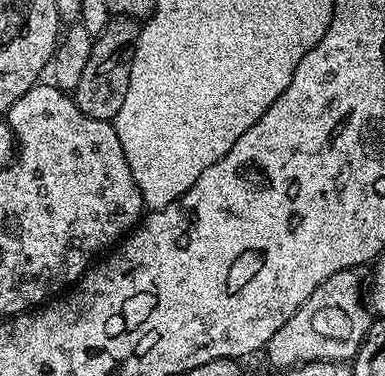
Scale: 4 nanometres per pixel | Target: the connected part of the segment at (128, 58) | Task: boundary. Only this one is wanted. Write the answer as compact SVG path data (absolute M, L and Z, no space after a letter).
M113 16L104 31L93 37L90 60L86 60L82 80L78 80L74 91L78 108L82 108L86 116L94 116L94 120L103 122L112 122L118 116L118 108L122 108L126 100L126 88L130 84L130 68L140 27L141 23L137 19Z

